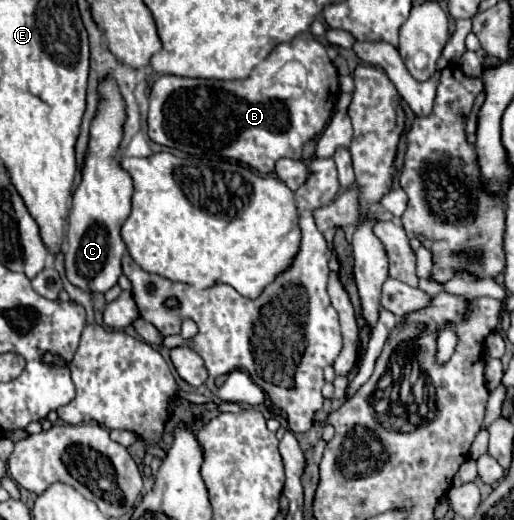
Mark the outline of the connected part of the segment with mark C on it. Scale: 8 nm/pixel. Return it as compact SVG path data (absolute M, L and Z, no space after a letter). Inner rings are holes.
M114 80L100 84L100 106L90 128L90 150L82 170L82 182L72 196L72 212L66 232L66 278L84 292L108 292L122 274L122 254L126 244L120 238L120 226L130 216L132 178L118 164L118 146L122 140L124 102Z

